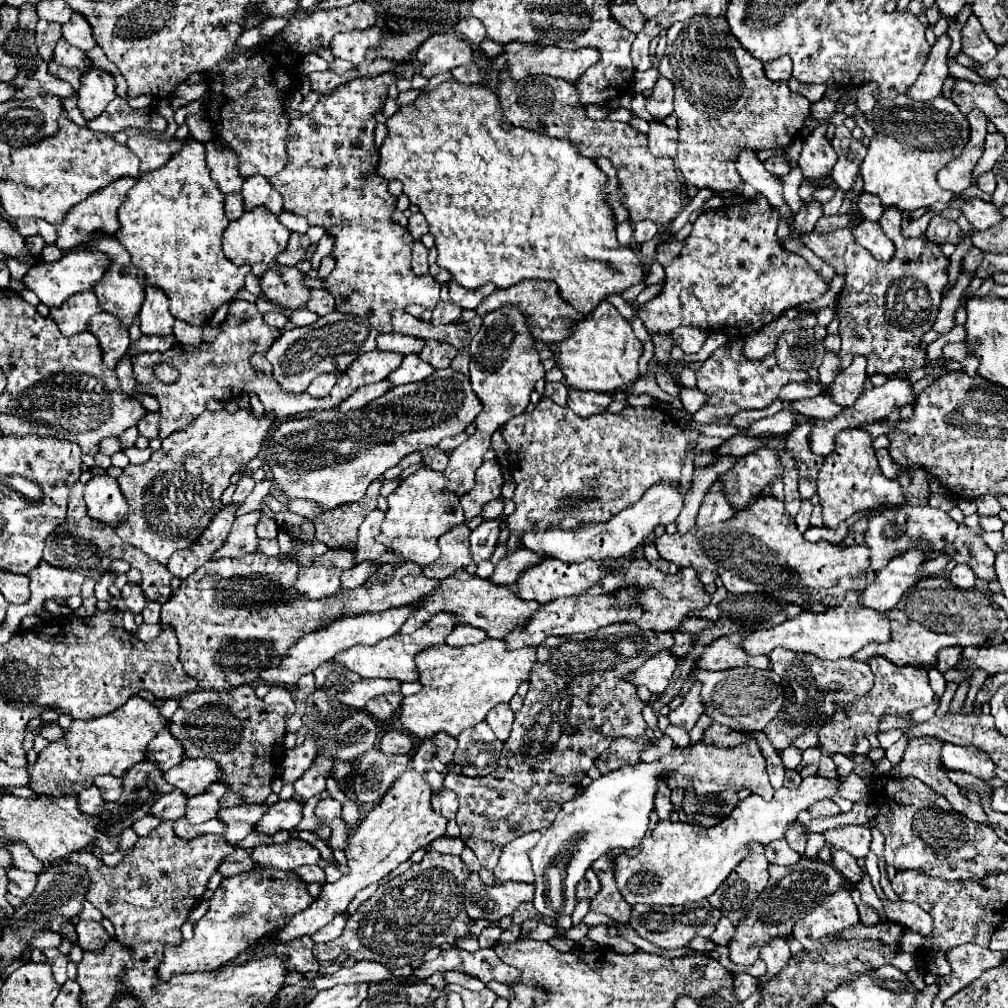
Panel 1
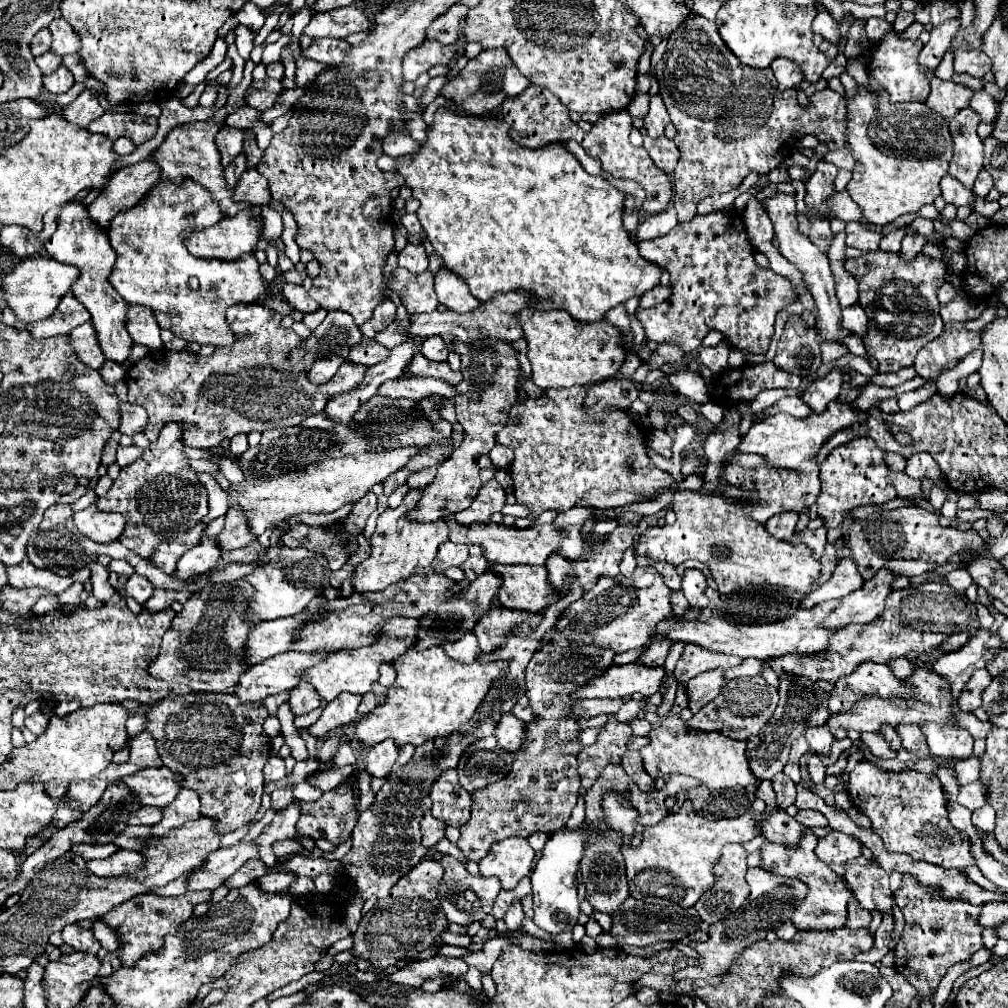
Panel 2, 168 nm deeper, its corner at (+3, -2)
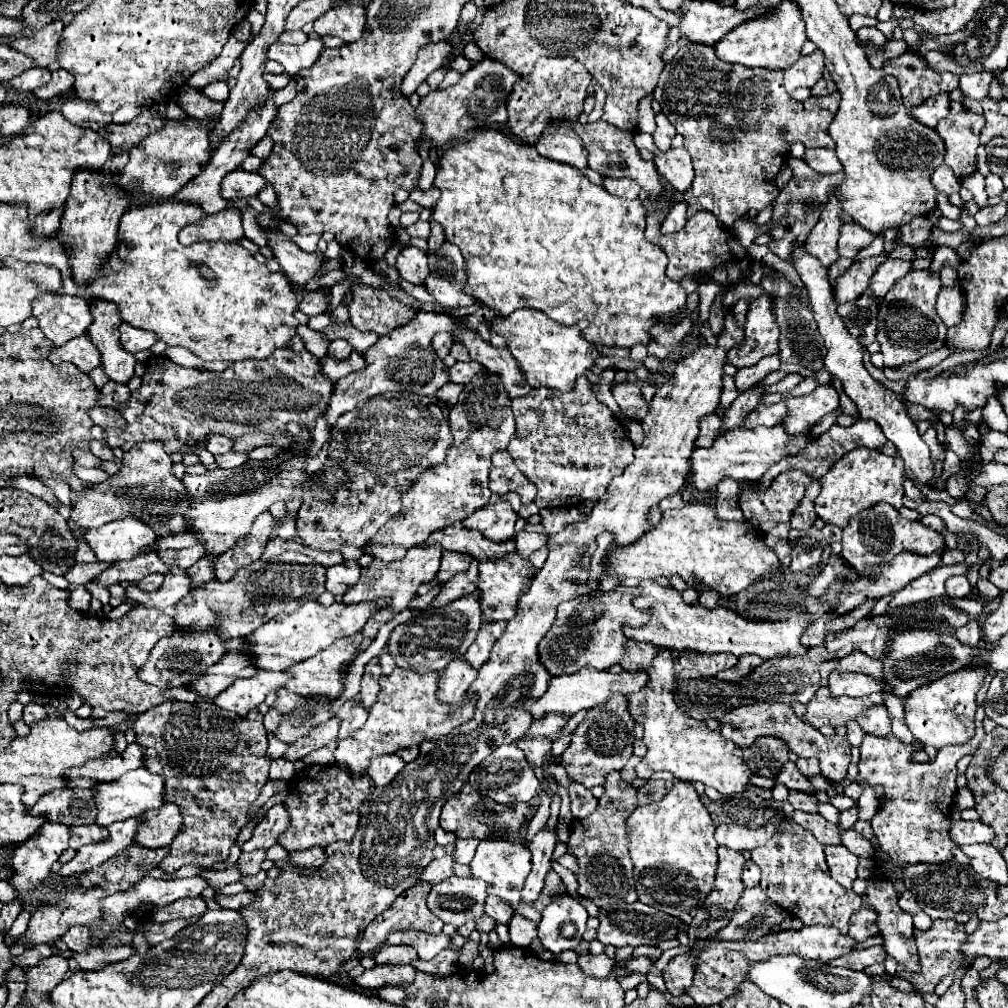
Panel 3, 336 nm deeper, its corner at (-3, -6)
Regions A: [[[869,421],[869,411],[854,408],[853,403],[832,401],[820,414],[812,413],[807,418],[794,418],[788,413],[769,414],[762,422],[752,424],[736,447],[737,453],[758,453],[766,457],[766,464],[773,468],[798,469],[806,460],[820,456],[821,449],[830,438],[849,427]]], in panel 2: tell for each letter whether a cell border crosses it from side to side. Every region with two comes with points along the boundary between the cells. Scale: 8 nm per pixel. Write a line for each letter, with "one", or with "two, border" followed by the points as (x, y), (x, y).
A: one

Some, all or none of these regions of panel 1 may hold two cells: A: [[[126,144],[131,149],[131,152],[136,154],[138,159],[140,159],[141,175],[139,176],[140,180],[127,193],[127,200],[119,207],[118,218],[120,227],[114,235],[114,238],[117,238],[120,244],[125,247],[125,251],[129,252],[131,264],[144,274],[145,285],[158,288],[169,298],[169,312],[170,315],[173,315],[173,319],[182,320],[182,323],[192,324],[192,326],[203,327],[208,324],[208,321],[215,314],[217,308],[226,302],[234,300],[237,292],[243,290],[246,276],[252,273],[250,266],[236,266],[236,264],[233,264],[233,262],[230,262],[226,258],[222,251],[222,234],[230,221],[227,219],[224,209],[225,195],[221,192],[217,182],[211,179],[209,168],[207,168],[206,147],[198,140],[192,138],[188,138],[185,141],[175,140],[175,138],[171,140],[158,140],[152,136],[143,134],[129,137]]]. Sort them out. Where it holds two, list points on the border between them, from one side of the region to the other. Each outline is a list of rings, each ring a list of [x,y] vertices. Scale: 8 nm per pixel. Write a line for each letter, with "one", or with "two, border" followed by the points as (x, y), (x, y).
A: two, border (186, 140), (183, 147), (160, 167), (141, 174)

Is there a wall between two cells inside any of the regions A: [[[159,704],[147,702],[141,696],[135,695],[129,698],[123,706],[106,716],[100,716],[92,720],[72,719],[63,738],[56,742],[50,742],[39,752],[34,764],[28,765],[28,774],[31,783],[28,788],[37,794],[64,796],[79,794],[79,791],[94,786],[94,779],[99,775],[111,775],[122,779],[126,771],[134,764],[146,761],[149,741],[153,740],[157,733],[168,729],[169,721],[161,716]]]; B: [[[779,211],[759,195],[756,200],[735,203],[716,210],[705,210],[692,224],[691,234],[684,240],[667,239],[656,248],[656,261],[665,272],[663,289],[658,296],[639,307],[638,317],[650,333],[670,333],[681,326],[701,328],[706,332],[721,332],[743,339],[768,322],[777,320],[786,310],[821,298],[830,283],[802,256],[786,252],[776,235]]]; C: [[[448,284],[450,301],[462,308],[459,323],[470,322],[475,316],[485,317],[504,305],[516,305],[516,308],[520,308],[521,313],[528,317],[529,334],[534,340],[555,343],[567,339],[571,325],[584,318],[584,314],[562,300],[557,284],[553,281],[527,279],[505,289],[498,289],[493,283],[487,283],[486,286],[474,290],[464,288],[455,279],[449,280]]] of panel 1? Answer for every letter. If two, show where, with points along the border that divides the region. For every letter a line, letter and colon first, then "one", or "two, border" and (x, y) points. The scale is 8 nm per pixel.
A: one
B: one
C: two, border (497, 289), (487, 295), (472, 309), (462, 310)

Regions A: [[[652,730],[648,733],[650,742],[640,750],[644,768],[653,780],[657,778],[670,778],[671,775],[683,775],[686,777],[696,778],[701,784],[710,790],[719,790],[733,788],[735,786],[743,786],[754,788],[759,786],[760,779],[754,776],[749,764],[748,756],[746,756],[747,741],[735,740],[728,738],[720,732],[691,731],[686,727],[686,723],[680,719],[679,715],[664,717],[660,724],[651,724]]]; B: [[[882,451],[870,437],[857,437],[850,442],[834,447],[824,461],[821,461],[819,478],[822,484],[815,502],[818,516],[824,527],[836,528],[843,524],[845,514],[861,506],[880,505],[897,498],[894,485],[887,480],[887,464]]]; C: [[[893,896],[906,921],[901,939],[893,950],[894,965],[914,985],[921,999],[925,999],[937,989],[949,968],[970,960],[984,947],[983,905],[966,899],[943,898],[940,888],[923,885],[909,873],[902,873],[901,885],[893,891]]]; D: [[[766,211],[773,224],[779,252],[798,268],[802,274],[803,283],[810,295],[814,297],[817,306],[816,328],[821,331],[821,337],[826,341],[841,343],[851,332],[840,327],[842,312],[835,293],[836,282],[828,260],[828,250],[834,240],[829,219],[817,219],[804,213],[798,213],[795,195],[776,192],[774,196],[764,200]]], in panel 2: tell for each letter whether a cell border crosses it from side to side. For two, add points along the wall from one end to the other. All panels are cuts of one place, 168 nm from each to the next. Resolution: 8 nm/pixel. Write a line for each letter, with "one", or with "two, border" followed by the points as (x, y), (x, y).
A: one
B: one
C: one
D: two, border (797, 212), (796, 217), (799, 231), (826, 253)

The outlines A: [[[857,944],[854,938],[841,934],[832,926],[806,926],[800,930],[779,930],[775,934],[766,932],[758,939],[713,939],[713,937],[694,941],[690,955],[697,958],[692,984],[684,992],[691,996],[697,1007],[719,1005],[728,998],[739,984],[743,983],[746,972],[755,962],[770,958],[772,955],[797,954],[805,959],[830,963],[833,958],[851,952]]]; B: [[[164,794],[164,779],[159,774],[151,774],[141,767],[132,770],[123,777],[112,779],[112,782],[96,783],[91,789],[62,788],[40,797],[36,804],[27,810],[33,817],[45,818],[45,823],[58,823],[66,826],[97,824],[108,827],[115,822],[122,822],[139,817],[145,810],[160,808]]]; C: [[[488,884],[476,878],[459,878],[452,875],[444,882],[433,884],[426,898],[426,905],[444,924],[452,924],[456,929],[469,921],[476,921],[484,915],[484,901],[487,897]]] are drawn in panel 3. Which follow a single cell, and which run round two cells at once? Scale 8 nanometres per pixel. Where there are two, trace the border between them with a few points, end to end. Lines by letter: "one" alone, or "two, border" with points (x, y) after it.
A: one
B: two, border (91, 789), (92, 802), (96, 808), (95, 822)
C: one

